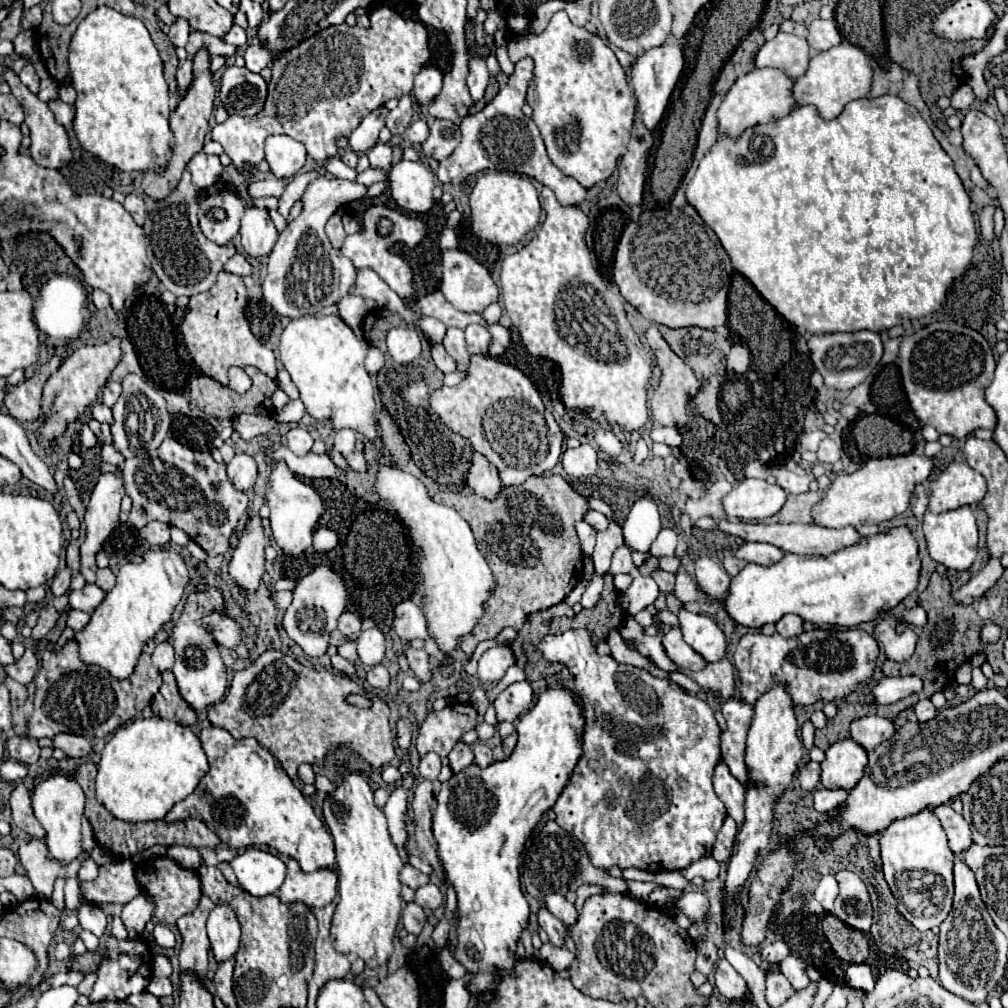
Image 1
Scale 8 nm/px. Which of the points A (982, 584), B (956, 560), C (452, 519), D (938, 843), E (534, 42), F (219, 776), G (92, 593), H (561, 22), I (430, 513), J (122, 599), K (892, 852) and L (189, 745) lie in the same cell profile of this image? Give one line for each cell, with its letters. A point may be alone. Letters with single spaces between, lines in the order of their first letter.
A
B
C I
D K
E H
F
G
J
L

